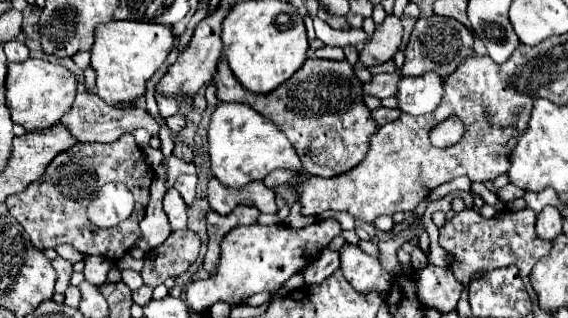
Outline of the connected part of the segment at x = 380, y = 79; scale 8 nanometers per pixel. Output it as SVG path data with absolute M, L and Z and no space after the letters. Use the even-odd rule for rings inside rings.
M399 72L393 74L377 74L369 84L365 84L365 94L373 94L377 98L389 98L397 94L397 84L401 80Z

